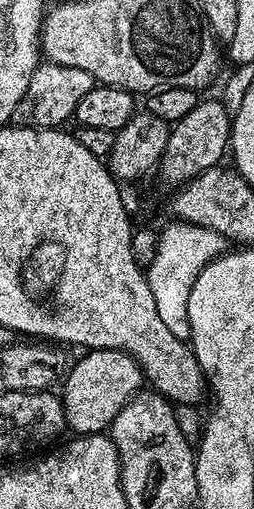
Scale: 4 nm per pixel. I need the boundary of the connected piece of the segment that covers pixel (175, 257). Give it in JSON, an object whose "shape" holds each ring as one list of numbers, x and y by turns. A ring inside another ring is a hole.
{"shape":[[173,224,158,233,155,259,145,270,146,282,148,287,152,287,152,299,156,299,160,320,168,331,172,331,172,335,176,335,176,339,189,342,188,295,192,293,192,283,196,283,196,275,200,275,208,262,218,254,227,252,228,242,216,231,199,225]]}

